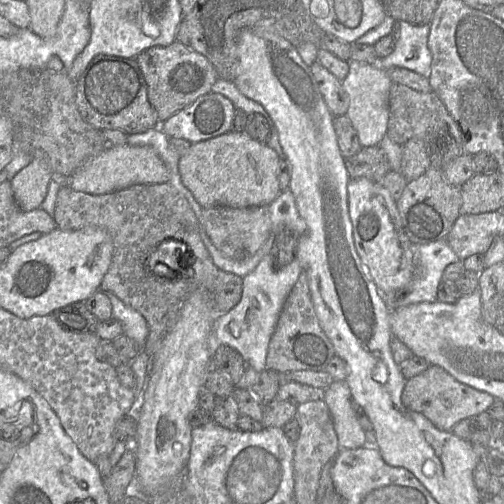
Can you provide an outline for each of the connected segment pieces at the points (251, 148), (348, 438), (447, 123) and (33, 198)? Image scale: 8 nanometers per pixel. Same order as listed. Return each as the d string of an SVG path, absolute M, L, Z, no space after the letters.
M230 130L222 135L203 140L200 142L192 143L186 153L179 158L179 172L183 184L191 191L197 202L203 207L214 207L214 206L227 206L232 208L253 208L264 205L269 205L273 202L279 193L281 192L279 181L278 181L278 168L279 168L280 157L267 144L260 143L252 139L245 131Z
M333 381L325 389L323 401L333 419L339 450L363 447L366 434L353 411L352 395L347 381Z
M392 83L389 92L389 121L386 136L401 146L413 138L422 140L427 147L431 167L440 170L465 153L463 134L435 92L423 93L399 83Z
M33 155L32 161L10 181L14 199L23 211L41 207L52 173L47 161Z

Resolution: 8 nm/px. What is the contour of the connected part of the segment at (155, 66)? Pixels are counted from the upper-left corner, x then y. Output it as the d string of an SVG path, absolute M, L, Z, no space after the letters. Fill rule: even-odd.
M175 40L168 46L152 47L135 58L147 85L148 100L159 120L166 121L190 106L198 97L212 91L219 79L210 61L200 53Z

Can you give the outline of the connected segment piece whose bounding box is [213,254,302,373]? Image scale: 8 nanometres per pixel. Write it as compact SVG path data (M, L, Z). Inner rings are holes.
M266 254L261 258L256 268L243 278L242 297L239 303L229 312L218 318L213 315L213 334L218 343L237 351L245 363L253 367L258 373L266 369L266 358L271 337L275 331L285 301L301 271L301 264L297 258L288 265L278 268L275 266L271 254Z

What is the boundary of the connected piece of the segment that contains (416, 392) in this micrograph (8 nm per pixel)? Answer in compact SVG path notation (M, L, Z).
M430 366L424 372L406 380L401 399L407 409L424 415L438 429L451 431L460 420L487 412L495 397L459 382L439 366Z

